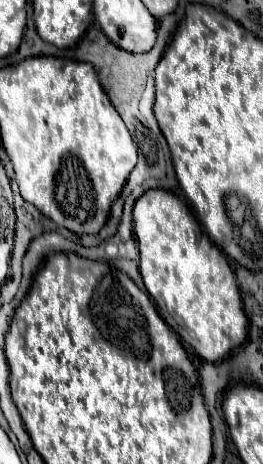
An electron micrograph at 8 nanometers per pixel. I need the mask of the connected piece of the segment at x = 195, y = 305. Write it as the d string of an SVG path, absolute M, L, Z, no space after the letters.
M151 189L143 193L135 201L133 209L133 223L135 223L135 237L139 243L139 271L143 283L157 303L159 313L163 319L181 335L185 343L189 343L199 357L209 363L225 359L235 347L239 347L247 337L247 315L243 311L239 287L235 275L225 259L225 255L215 247L209 237L201 231L195 217L185 209L185 203L171 191L165 189Z

